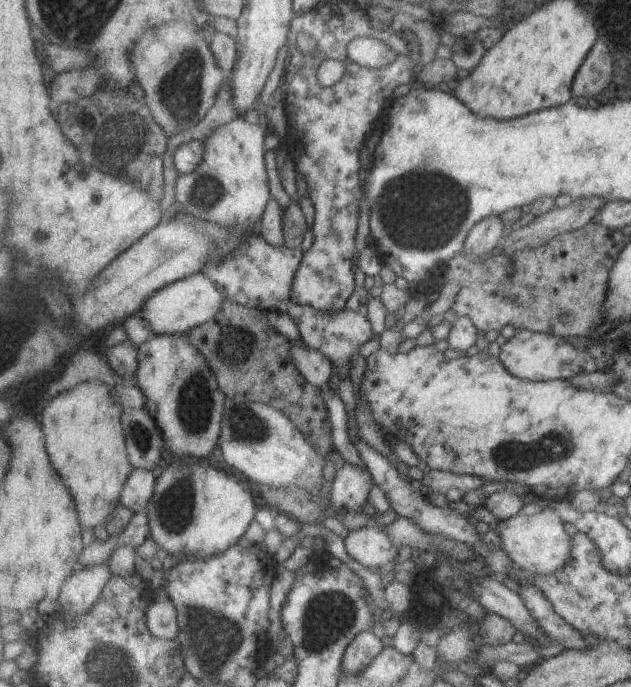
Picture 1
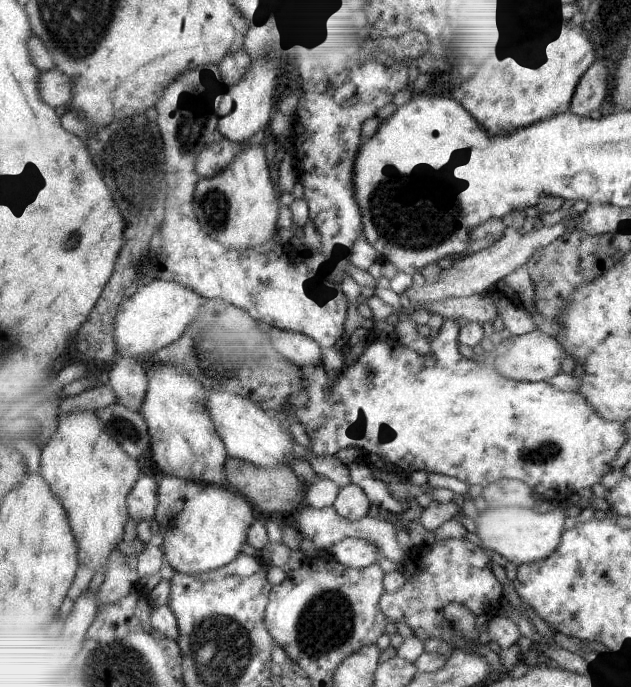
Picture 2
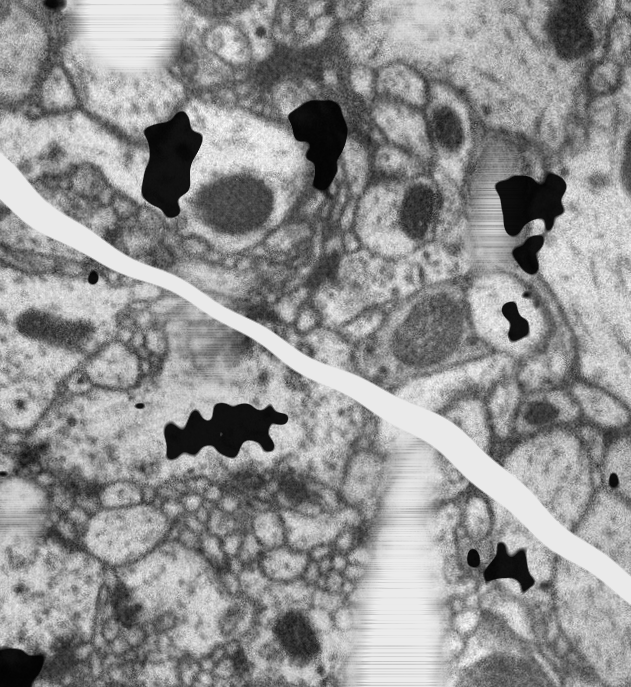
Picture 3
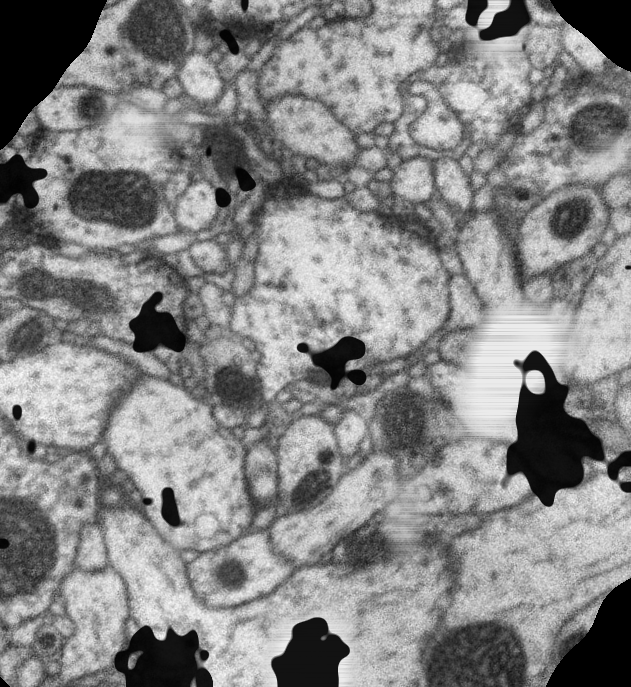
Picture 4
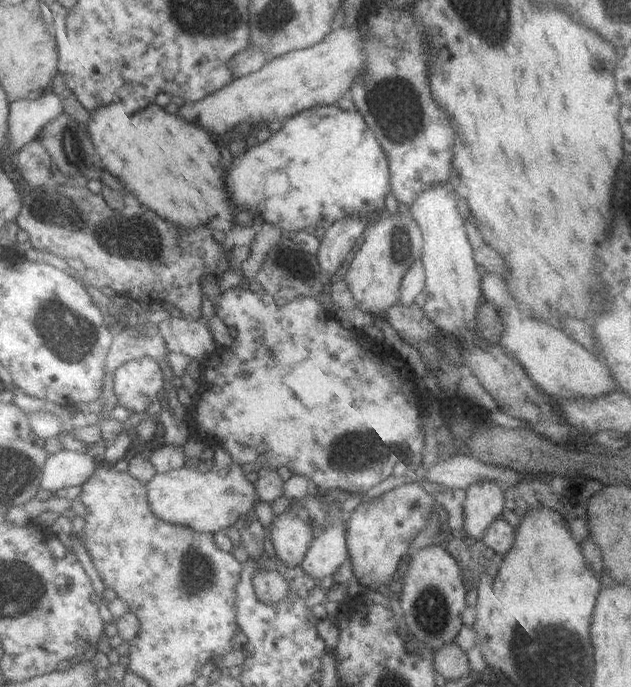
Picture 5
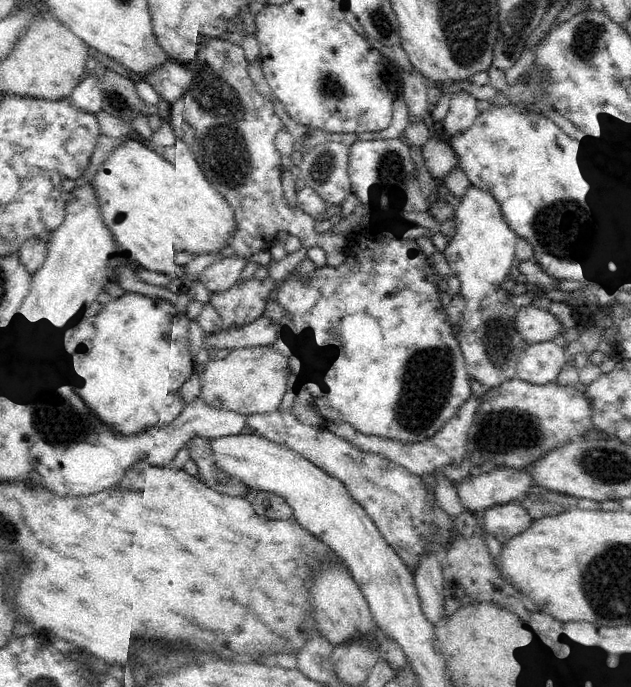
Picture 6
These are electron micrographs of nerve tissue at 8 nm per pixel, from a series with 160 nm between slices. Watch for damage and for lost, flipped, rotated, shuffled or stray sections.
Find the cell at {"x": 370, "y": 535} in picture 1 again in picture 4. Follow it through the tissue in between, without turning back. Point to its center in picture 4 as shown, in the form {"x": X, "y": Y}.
{"x": 450, "y": 181}

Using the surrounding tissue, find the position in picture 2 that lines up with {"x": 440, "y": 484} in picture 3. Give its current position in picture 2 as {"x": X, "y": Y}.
{"x": 181, "y": 471}

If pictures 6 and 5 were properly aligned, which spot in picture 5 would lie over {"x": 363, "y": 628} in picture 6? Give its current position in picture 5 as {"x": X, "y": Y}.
{"x": 616, "y": 412}

